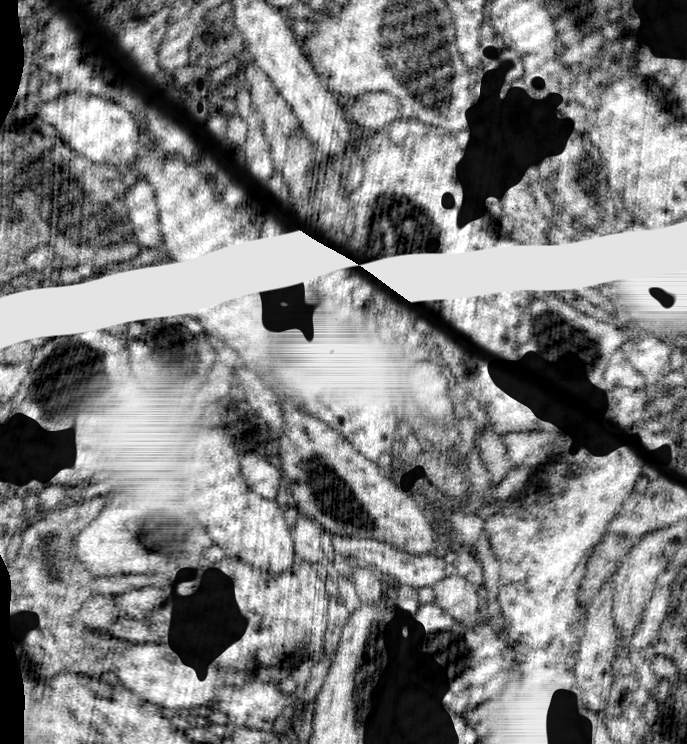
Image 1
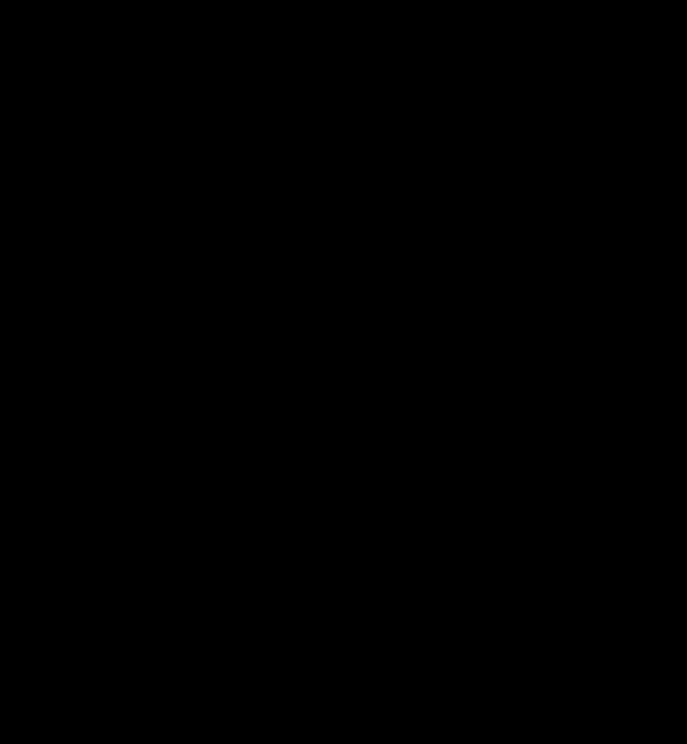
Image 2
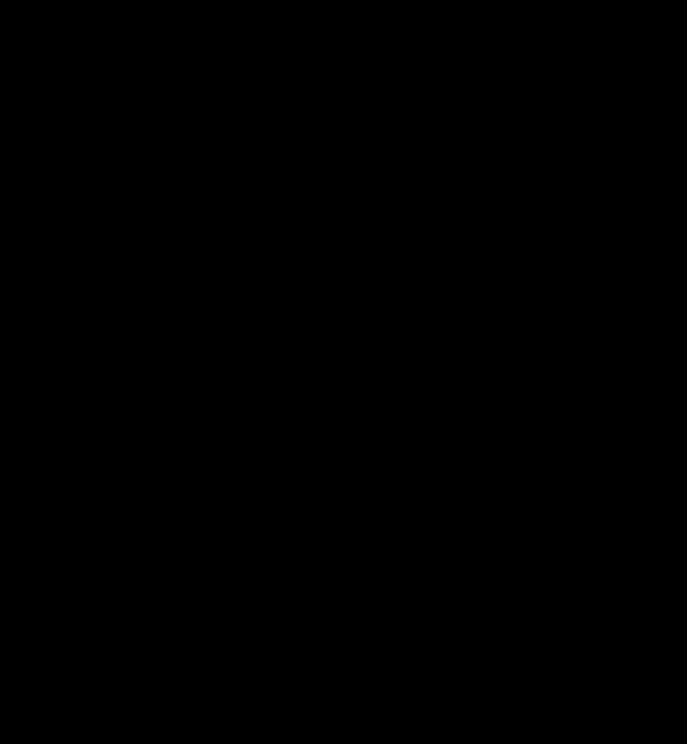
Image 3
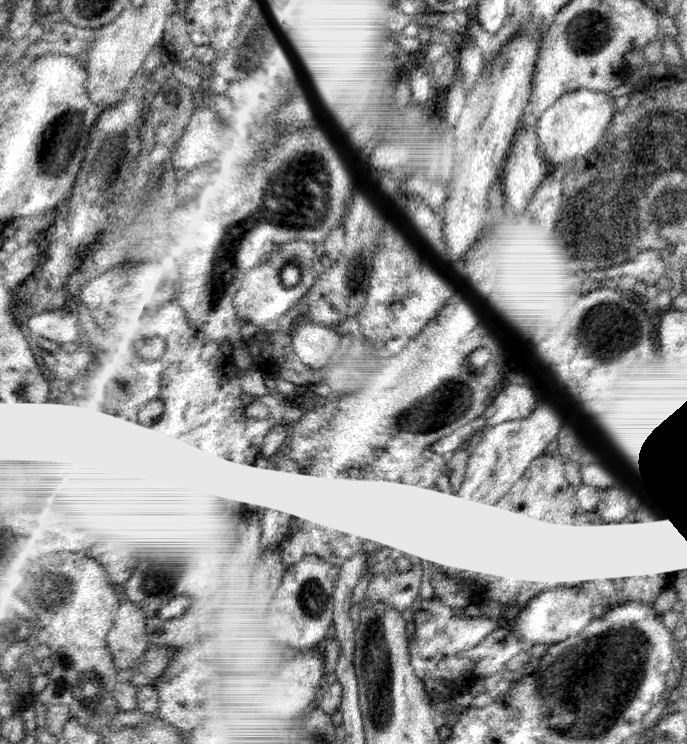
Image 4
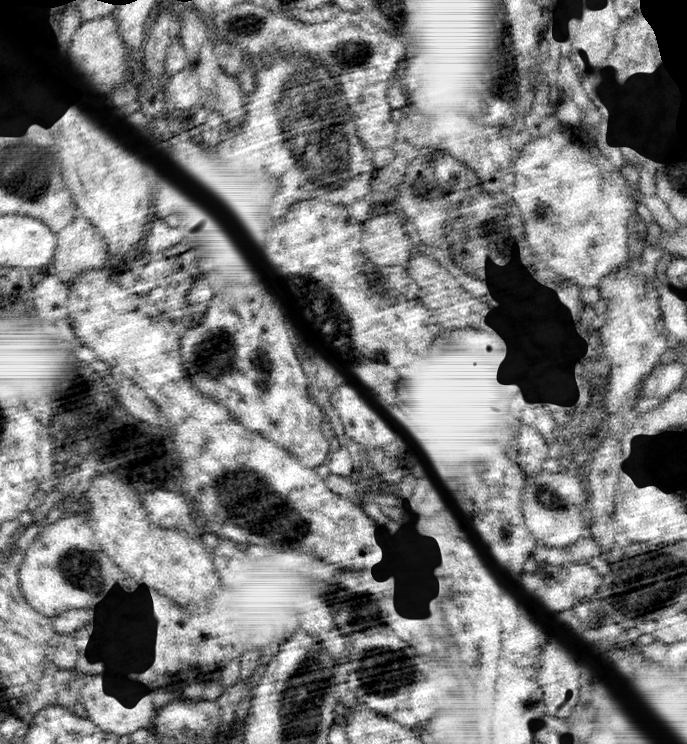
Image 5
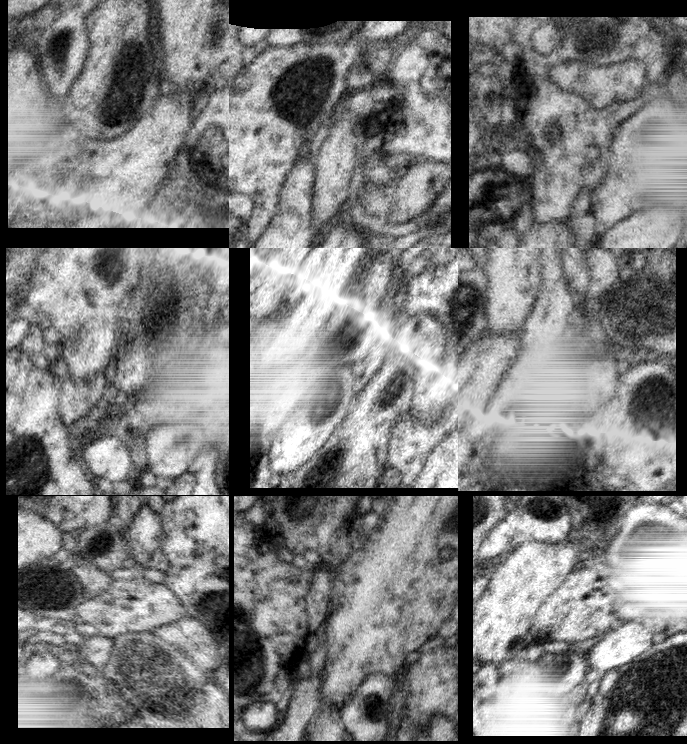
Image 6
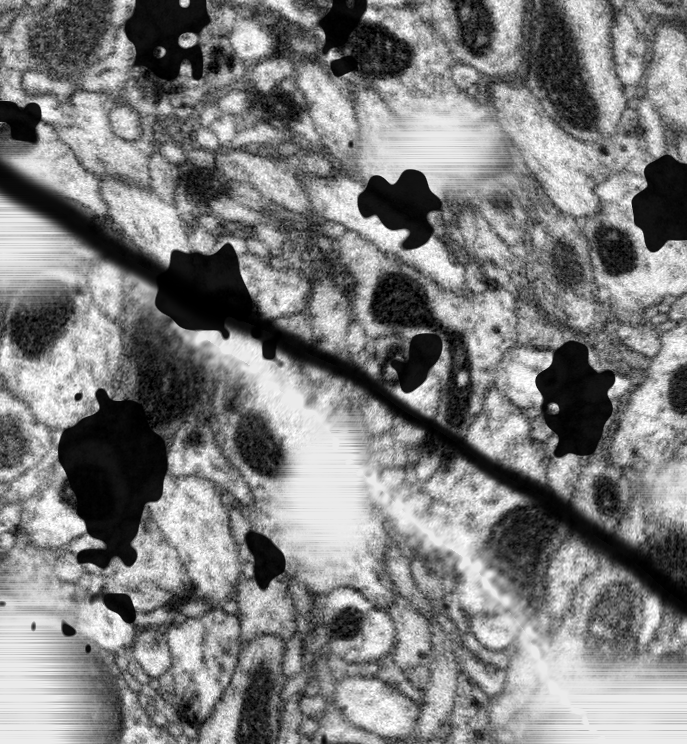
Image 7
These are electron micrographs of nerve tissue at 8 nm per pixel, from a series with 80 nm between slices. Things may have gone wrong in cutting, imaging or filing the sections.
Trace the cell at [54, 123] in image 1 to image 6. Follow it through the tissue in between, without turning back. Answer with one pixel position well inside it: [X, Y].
[639, 241]

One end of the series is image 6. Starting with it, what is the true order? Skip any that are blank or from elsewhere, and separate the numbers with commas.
6, 7, 4, 5, 1

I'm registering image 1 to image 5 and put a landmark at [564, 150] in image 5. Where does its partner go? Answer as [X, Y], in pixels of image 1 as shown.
[644, 102]

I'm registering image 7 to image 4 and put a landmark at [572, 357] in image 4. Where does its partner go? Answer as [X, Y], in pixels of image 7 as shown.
[71, 346]

